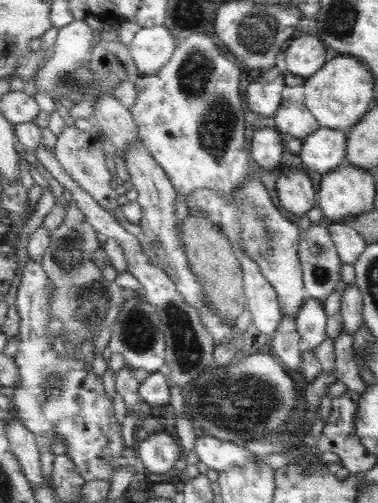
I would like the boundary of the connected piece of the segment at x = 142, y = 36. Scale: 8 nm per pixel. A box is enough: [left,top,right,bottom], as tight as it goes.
[128,27,177,75]

